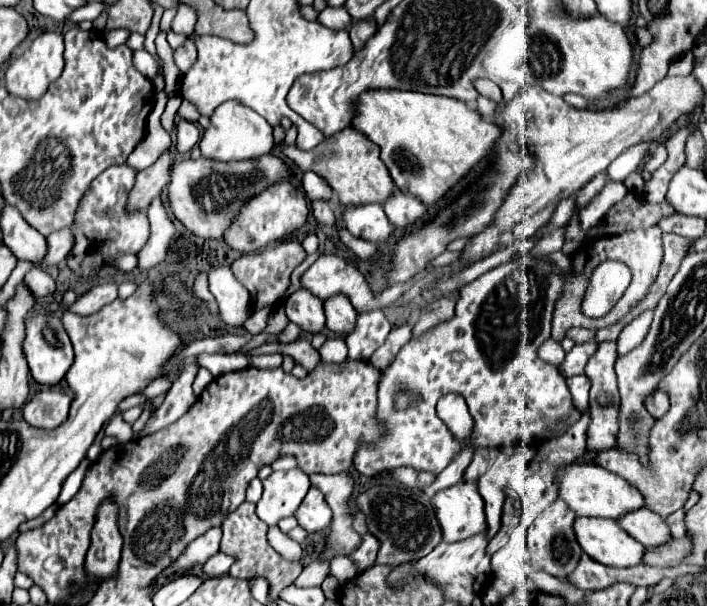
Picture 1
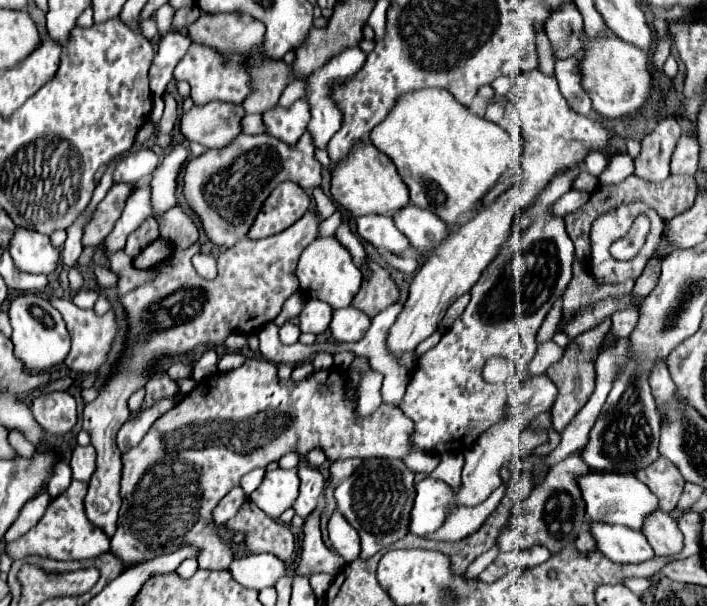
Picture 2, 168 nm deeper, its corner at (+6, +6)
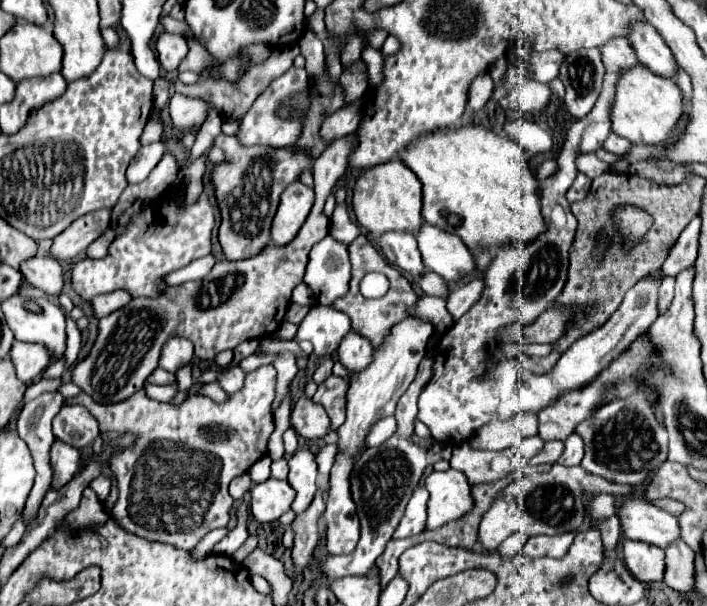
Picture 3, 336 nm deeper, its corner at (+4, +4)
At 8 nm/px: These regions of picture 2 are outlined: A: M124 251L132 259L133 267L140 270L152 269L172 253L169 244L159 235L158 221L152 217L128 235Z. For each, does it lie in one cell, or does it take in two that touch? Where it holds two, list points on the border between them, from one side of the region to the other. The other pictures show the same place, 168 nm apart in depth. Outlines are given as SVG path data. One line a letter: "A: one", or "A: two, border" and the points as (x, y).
A: two, border (159, 237), (149, 242), (131, 258)

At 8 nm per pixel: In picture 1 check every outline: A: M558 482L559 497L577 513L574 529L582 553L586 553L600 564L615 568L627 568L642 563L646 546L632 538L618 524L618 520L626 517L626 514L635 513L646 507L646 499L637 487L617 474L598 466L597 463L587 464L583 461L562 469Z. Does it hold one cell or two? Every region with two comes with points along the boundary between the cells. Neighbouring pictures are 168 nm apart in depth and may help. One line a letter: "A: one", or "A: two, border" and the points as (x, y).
A: two, border (578, 517), (606, 517), (609, 520), (617, 521)

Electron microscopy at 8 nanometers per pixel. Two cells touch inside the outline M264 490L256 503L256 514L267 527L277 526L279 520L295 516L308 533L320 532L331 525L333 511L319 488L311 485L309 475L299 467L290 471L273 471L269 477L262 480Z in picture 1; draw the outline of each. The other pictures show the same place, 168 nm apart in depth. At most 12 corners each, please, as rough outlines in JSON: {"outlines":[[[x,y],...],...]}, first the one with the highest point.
{"outlines":[[[299,467],[273,471],[256,514],[267,527],[294,516],[311,481]],[[311,485],[294,516],[316,533],[331,525],[333,511]]]}

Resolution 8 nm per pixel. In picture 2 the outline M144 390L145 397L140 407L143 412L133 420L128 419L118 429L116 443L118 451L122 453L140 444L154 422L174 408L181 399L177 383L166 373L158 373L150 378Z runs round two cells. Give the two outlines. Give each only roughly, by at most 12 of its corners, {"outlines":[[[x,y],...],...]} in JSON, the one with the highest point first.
{"outlines":[[[158,373],[144,386],[140,408],[147,410],[156,400],[178,393],[168,374]],[[181,395],[156,400],[118,429],[118,451],[140,444],[154,422],[180,402]]]}

